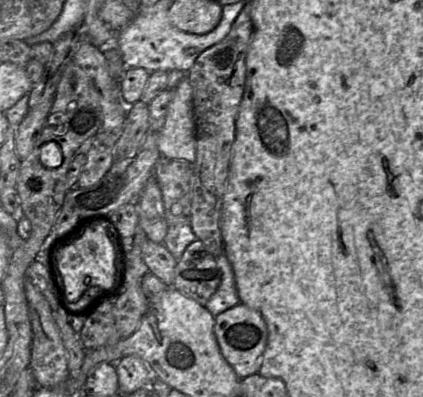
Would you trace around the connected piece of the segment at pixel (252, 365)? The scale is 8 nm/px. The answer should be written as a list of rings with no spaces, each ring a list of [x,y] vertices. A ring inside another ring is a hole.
[[[239,303],[215,317],[214,333],[223,357],[240,379],[259,372],[268,339],[267,324],[260,312]]]

